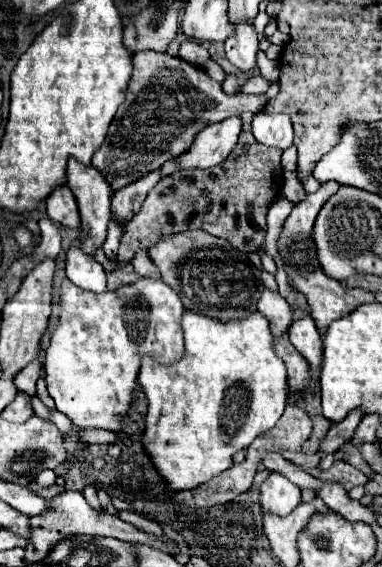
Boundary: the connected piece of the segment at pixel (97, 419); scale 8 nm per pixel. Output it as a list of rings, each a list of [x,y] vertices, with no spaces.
[[[140,276],[132,284],[122,284],[116,290],[102,294],[78,290],[68,278],[60,284],[60,316],[46,348],[44,372],[48,394],[54,398],[56,408],[66,414],[80,428],[104,428],[118,432],[122,418],[128,414],[132,402],[132,390],[140,370],[140,358],[144,354],[154,356],[160,364],[170,364],[182,356],[182,328],[180,314],[184,312],[180,296],[162,280]]]

